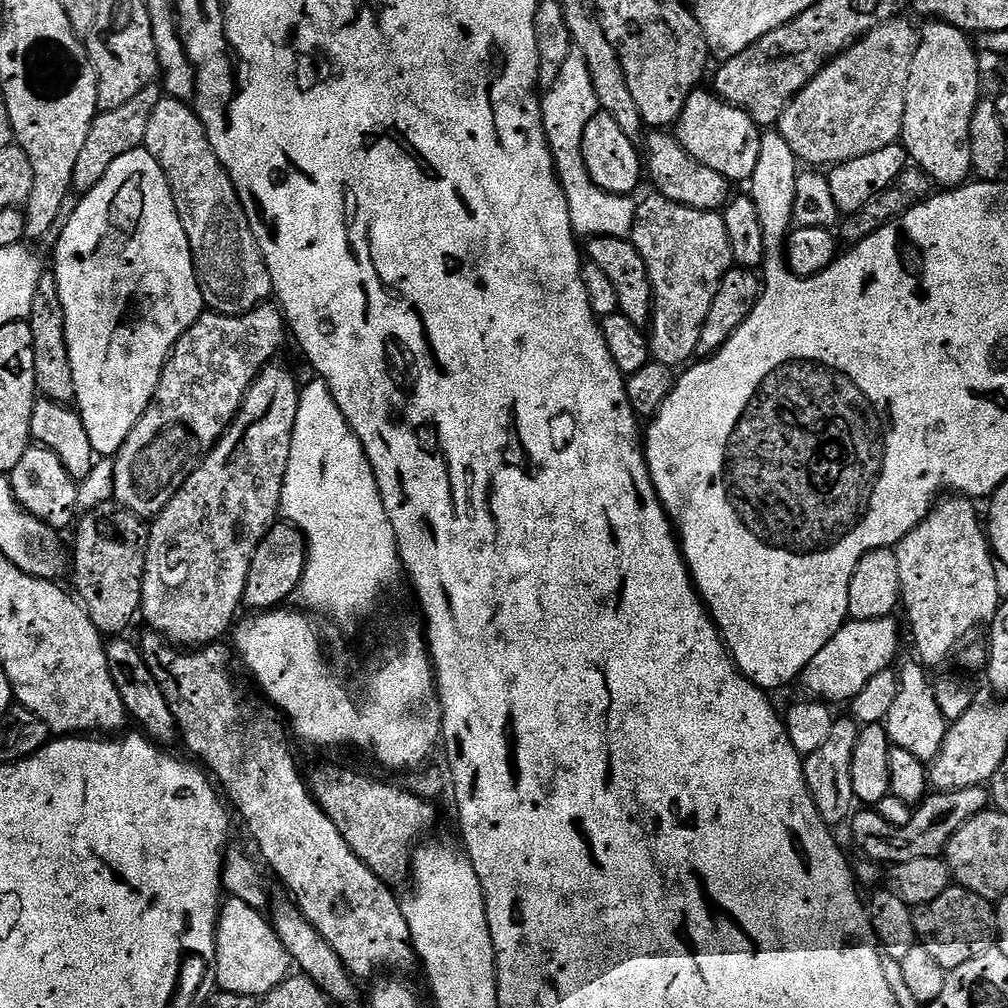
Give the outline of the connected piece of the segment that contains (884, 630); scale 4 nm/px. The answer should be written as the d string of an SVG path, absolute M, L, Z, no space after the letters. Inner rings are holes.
M887 616L877 620L849 619L845 622L838 634L834 634L834 638L830 638L830 642L826 642L826 646L822 646L822 650L818 650L805 666L802 673L804 688L808 691L805 693L832 706L843 700L844 703L851 702L858 690L874 678L874 674L882 674L893 667L892 659L900 648L900 628L894 621L892 616Z

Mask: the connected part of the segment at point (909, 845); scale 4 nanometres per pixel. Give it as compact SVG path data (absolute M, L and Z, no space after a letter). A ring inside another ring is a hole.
M987 787L963 788L949 792L933 791L920 801L916 812L905 824L891 824L883 820L876 810L860 810L851 817L852 840L865 852L869 861L881 866L895 866L902 862L914 862L914 858L943 857L944 847L974 818L989 807ZM888 864L888 865L887 865Z

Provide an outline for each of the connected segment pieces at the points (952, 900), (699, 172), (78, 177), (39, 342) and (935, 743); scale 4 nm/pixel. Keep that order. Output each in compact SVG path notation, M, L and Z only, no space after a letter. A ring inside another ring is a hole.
M949 886L934 902L915 905L912 925L917 941L938 961L938 966L951 970L993 947L998 936L998 912L993 901L965 888Z
M652 130L647 133L642 144L642 160L646 165L646 176L652 179L657 193L670 202L678 202L682 206L690 206L694 210L720 212L730 199L730 181L718 170L710 170L710 166L702 166L698 158L690 158L686 150L682 150L675 135L668 130ZM648 136L648 141L647 140Z
M149 86L143 88L138 94L134 94L134 98L126 102L126 106L118 106L118 110L100 112L97 115L96 121L90 126L86 143L82 145L82 150L78 154L78 162L74 165L72 187L75 191L83 194L94 186L98 186L106 170L110 170L110 166L114 166L114 162L122 158L122 154L143 145L146 126L150 123L150 114L154 114L154 106L158 106L161 99L161 89Z
M44 270L42 272L27 322L34 334L34 378L36 379L37 393L43 399L71 405L76 398L74 370L70 370L70 350L66 346L64 311L62 302L58 298L58 282L55 271Z
M912 660L906 661L898 668L898 694L894 698L894 706L890 706L888 711L886 727L893 748L901 748L909 754L914 754L914 758L931 762L935 760L938 750L942 750L942 742L948 733L950 721L938 708L933 681L928 680L929 673L925 665Z

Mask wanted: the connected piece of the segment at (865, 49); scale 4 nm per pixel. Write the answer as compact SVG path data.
M904 18L887 20L874 30L867 32L859 42L835 56L786 106L778 130L790 150L794 150L797 161L808 166L835 166L862 158L862 154L874 154L882 146L890 146L900 140L906 110L906 86L910 78L910 62L918 43L918 32L904 21Z

